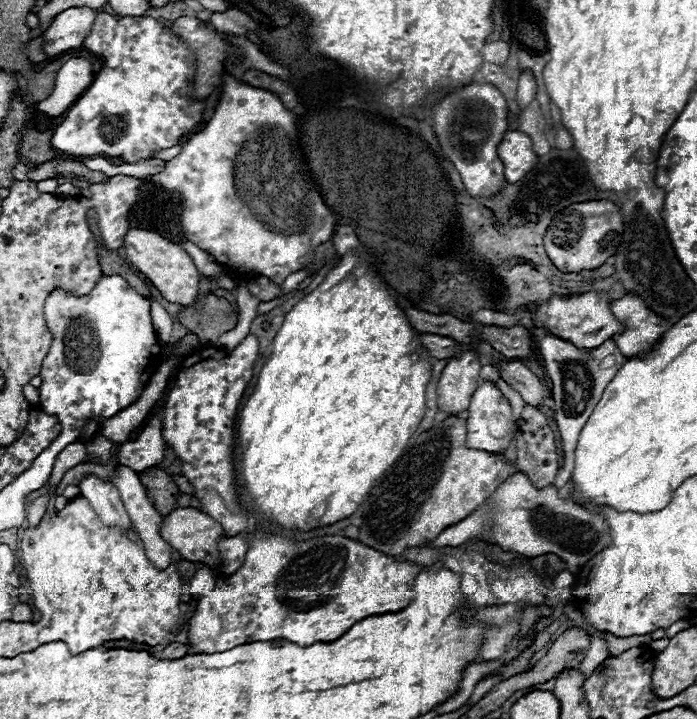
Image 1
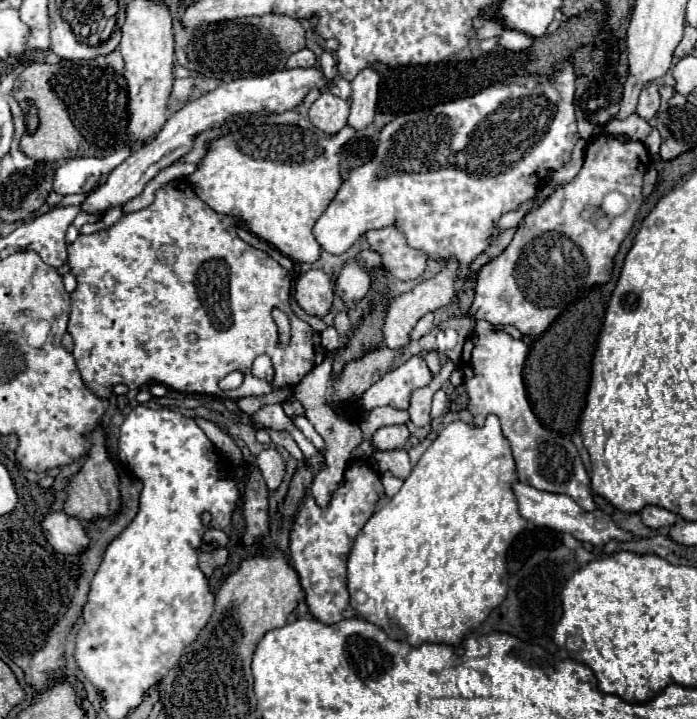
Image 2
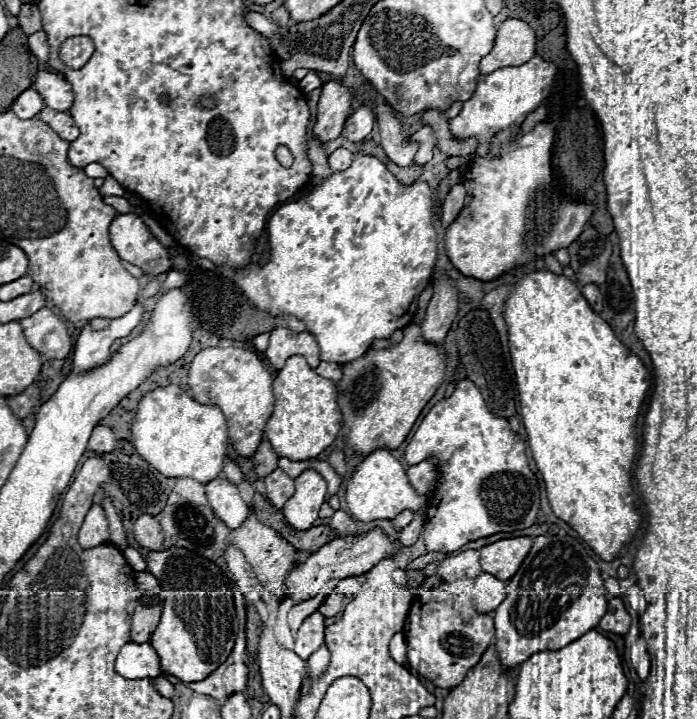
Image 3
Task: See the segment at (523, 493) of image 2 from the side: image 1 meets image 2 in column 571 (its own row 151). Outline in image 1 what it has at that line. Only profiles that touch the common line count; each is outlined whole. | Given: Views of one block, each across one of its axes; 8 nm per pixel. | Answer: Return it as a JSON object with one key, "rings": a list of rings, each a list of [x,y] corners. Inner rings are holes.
{"rings":[[[508,130],[504,134],[504,140],[500,142],[500,148],[498,148],[498,156],[504,164],[506,182],[510,184],[524,178],[538,160],[534,154],[530,136],[516,130]]]}

